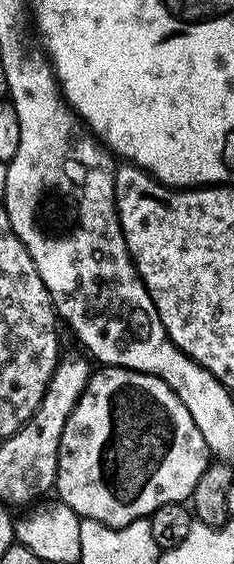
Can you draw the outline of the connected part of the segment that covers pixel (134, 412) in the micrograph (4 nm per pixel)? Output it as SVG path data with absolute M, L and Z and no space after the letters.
M105 365L97 368L97 370L93 377L89 376L87 378L82 395L78 399L74 411L70 411L70 415L66 419L66 427L60 436L58 471L56 472L54 493L59 500L66 503L66 507L73 509L83 520L97 521L111 529L121 529L135 521L143 521L150 518L152 513L158 511L160 507L166 504L187 502L192 496L194 487L198 487L198 479L202 479L202 475L208 470L210 454L206 443L202 439L202 431L198 431L198 423L194 423L194 419L190 419L190 411L186 411L186 406L183 405L182 399L178 399L178 395L174 395L172 388L166 383L162 383L162 379L158 379L149 373L123 369L117 365Z

